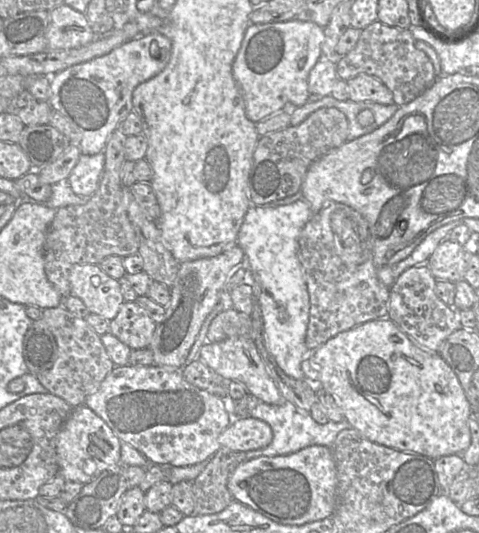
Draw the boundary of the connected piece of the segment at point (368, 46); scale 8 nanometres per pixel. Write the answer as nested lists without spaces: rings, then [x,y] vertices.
[[[375,20],[373,23],[369,24],[367,27],[365,27],[364,29],[361,30],[361,34],[360,34],[360,37],[359,37],[356,45],[354,46],[353,49],[351,49],[345,55],[337,54],[336,53],[336,47],[335,47],[335,55],[333,57],[333,60],[336,62],[337,75],[342,80],[349,80],[350,78],[353,78],[360,73],[367,73],[369,75],[373,75],[373,76],[379,78],[391,90],[392,95],[393,95],[393,103],[395,103],[398,106],[407,104],[407,103],[411,102],[412,100],[414,100],[415,98],[417,98],[418,96],[420,96],[437,79],[437,76],[436,76],[435,71],[434,71],[433,64],[432,64],[431,60],[429,59],[429,57],[423,51],[418,50],[415,47],[415,39],[414,39],[414,37],[411,33],[411,30],[409,28],[408,29],[403,29],[403,28],[398,28],[398,27],[392,27],[392,26],[389,26],[389,25],[386,25],[386,24],[382,23],[379,20]]]

